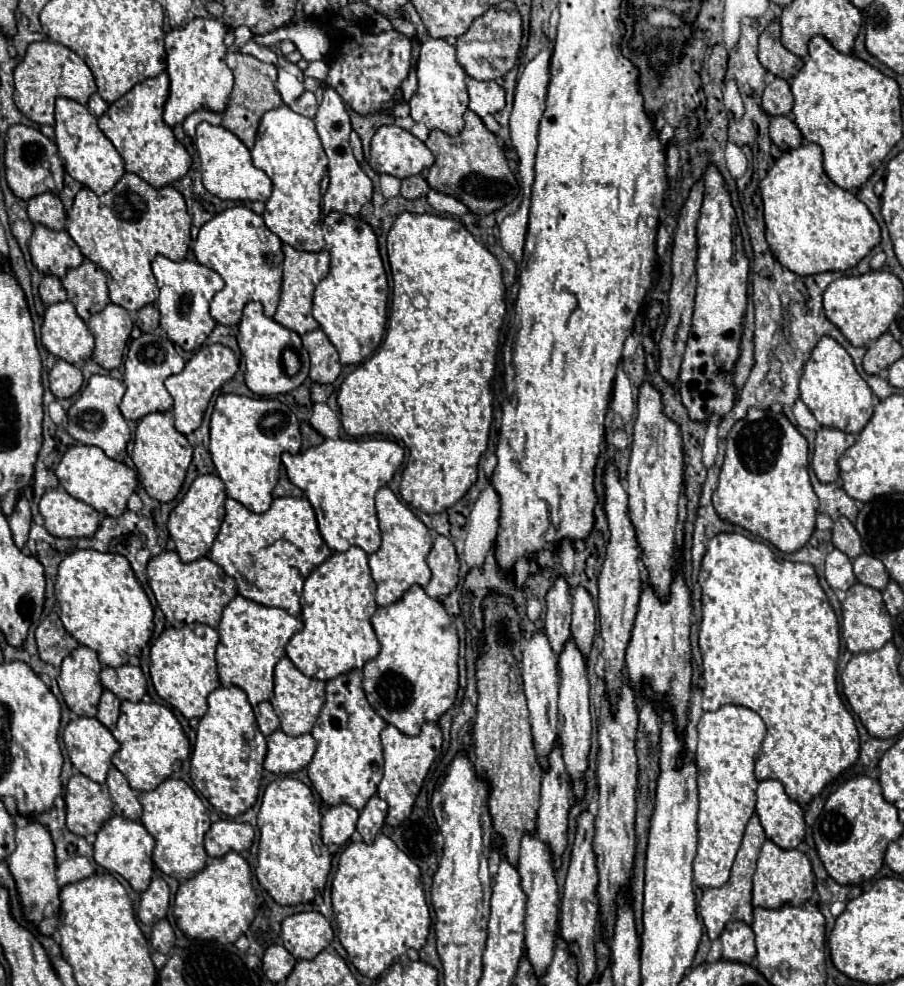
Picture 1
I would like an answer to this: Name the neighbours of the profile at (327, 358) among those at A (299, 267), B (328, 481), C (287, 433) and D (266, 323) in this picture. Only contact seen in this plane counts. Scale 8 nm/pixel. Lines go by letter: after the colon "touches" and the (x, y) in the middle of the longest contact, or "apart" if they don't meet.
A: touches (309, 331)
B: apart
C: apart
D: touches (307, 352)

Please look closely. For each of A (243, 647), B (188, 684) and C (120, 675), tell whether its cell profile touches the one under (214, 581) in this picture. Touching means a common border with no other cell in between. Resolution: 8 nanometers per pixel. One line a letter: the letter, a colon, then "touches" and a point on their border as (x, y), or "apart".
A: touches (224, 608)
B: touches (191, 623)
C: apart

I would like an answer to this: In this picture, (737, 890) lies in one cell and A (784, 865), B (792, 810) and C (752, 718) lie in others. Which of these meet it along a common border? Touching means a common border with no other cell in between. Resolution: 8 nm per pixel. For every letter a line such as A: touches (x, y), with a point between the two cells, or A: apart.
A: touches (754, 872)
B: touches (762, 825)
C: touches (734, 856)

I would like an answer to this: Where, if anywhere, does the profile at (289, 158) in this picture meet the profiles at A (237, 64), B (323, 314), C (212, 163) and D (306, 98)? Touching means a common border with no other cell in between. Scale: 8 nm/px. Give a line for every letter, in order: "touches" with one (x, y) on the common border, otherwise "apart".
A: touches (259, 123)
B: touches (323, 235)
C: touches (264, 173)
D: touches (299, 113)

